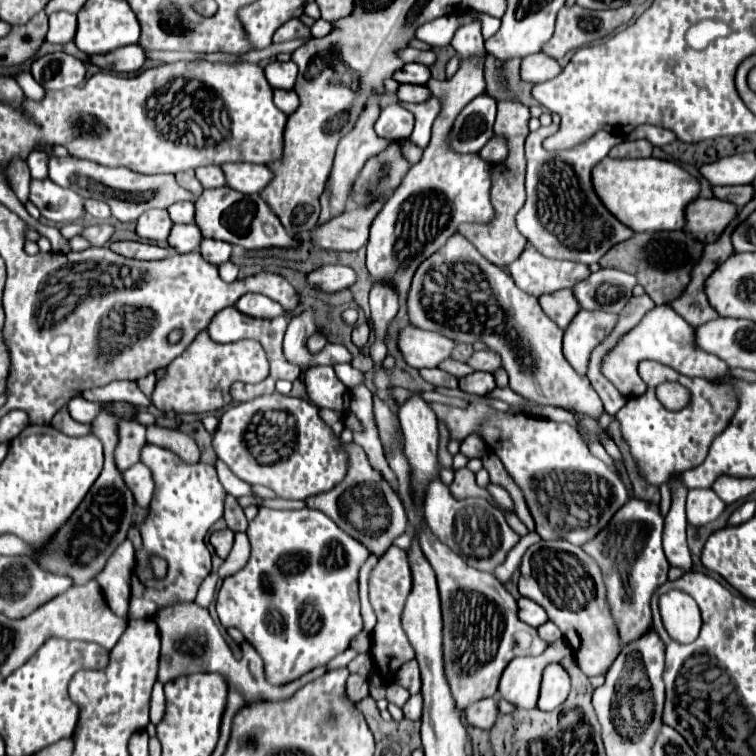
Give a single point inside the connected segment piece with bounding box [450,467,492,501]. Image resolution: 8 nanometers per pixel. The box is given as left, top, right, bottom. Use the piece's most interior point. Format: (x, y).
(464, 485)

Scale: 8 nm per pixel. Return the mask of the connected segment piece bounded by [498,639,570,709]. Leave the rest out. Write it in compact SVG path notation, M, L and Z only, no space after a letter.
M560 639L538 657L516 657L502 673L498 687L500 695L520 709L534 709L540 693L542 671L546 665L560 661L568 651L568 643Z

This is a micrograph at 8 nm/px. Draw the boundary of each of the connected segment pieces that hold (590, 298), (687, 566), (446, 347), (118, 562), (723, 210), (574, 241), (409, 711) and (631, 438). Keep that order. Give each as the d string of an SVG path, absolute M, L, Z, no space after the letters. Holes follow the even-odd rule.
M600 269L580 281L572 291L582 309L604 309L620 313L632 299L632 289L638 285L632 273L618 269Z
M680 485L672 489L676 491L672 491L674 499L664 523L664 553L672 567L678 567L684 573L688 573L692 571L692 555L686 543L686 513L684 513L686 487Z
M406 327L400 333L398 347L410 367L424 369L424 367L438 367L444 359L448 359L456 343L440 333L422 331L418 327Z
M126 539L118 547L118 551L110 557L110 563L106 563L102 573L96 577L96 581L104 591L108 607L118 617L126 617L126 611L128 611L132 561L134 561L134 545L130 543L130 539Z
M696 199L686 209L686 227L698 241L714 243L738 215L738 207L720 199Z
M556 125L550 127L540 127L538 131L530 133L526 139L526 203L520 209L520 213L516 215L516 225L518 231L546 257L552 259L568 259L568 261L578 261L578 263L598 263L598 259L602 259L602 255L606 255L606 251L626 239L630 239L634 235L634 231L630 227L626 227L624 223L620 223L600 201L600 197L594 191L592 185L592 169L608 155L608 151L622 143L624 139L618 135L612 135L608 131L598 131L594 137L590 137L588 141L584 141L582 145L570 149L570 151L560 151L560 153L550 153L542 147L542 141L548 135L556 133Z
M412 695L402 709L404 709L406 719L414 719L414 721L420 719L422 717L422 695Z
M642 361L638 365L638 373L644 383L648 383L648 391L642 397L630 397L628 403L616 413L616 421L620 423L622 437L630 447L630 455L638 465L642 479L660 487L662 483L668 483L676 473L692 469L702 463L702 459L706 459L714 435L718 435L722 427L730 423L738 403L730 387L712 385L706 379L688 379L656 361ZM666 381L676 381L690 391L690 403L684 409L672 413L660 405L654 389Z

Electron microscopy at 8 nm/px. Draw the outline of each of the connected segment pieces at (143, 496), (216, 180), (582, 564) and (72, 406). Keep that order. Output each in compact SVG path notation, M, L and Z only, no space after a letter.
M136 463L136 465L128 467L122 473L122 477L124 477L126 485L130 487L130 491L134 493L136 505L142 507L142 509L148 507L152 493L154 493L154 479L150 475L150 469L144 463Z
M208 165L208 167L198 167L196 169L196 177L200 179L204 189L212 189L212 187L222 187L226 185L226 177L222 175L220 167Z
M564 539L534 543L522 557L518 591L546 609L548 619L562 631L578 667L588 677L608 671L622 649L622 641L616 619L610 615L610 603L606 603L602 571L598 571L598 563L590 555Z
M74 397L70 399L68 403L68 411L72 415L72 419L80 421L80 423L92 423L96 419L96 415L102 411L100 403L92 403L92 401L86 401L84 397Z

